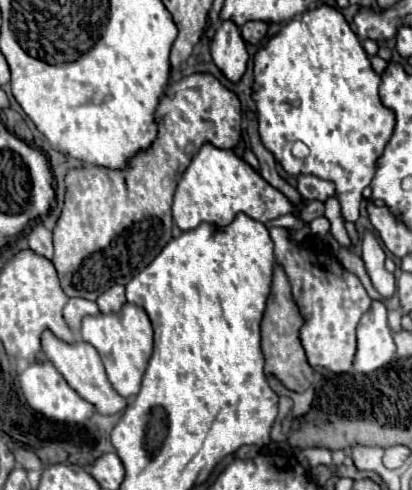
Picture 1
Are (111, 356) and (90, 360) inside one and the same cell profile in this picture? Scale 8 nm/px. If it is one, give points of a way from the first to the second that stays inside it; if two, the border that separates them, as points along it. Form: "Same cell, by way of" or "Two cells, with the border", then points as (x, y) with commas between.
Two cells, with the border (84, 341), (87, 341), (98, 350), (106, 375), (108, 376), (108, 381), (116, 390), (116, 393), (125, 397), (128, 401)

